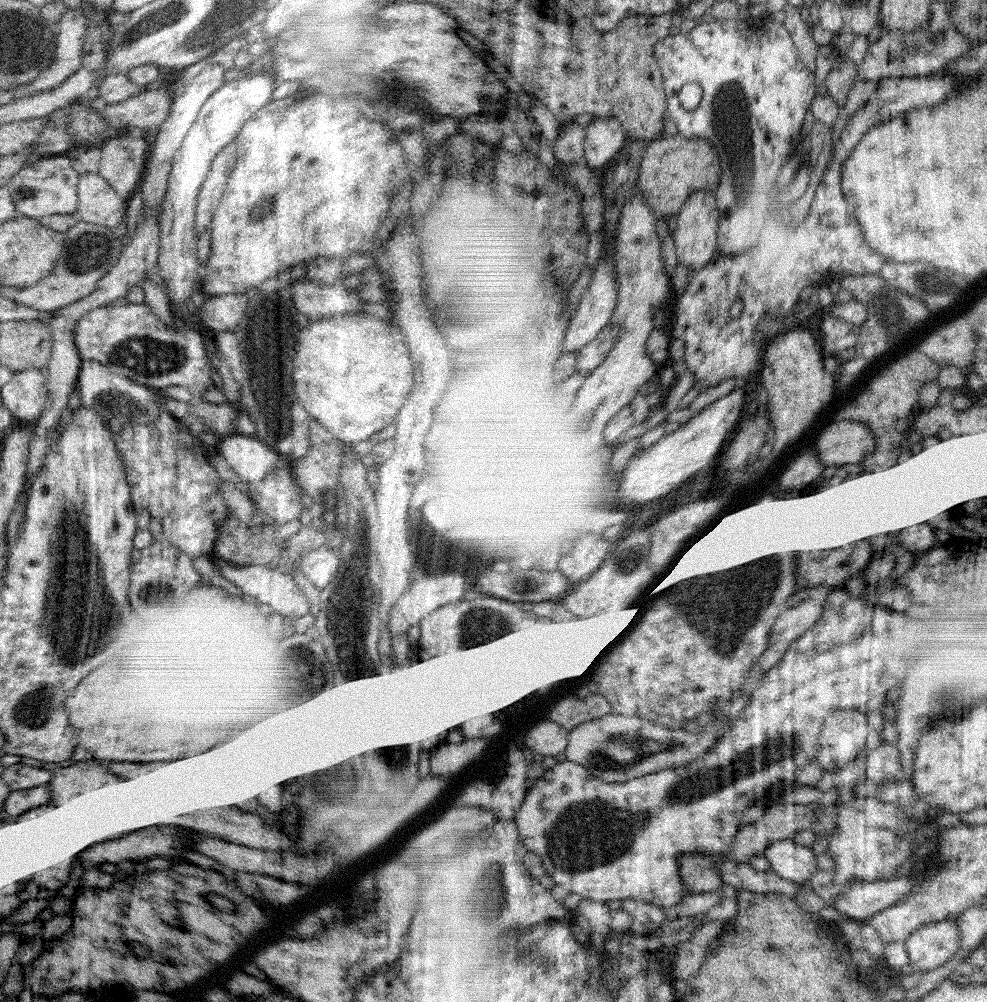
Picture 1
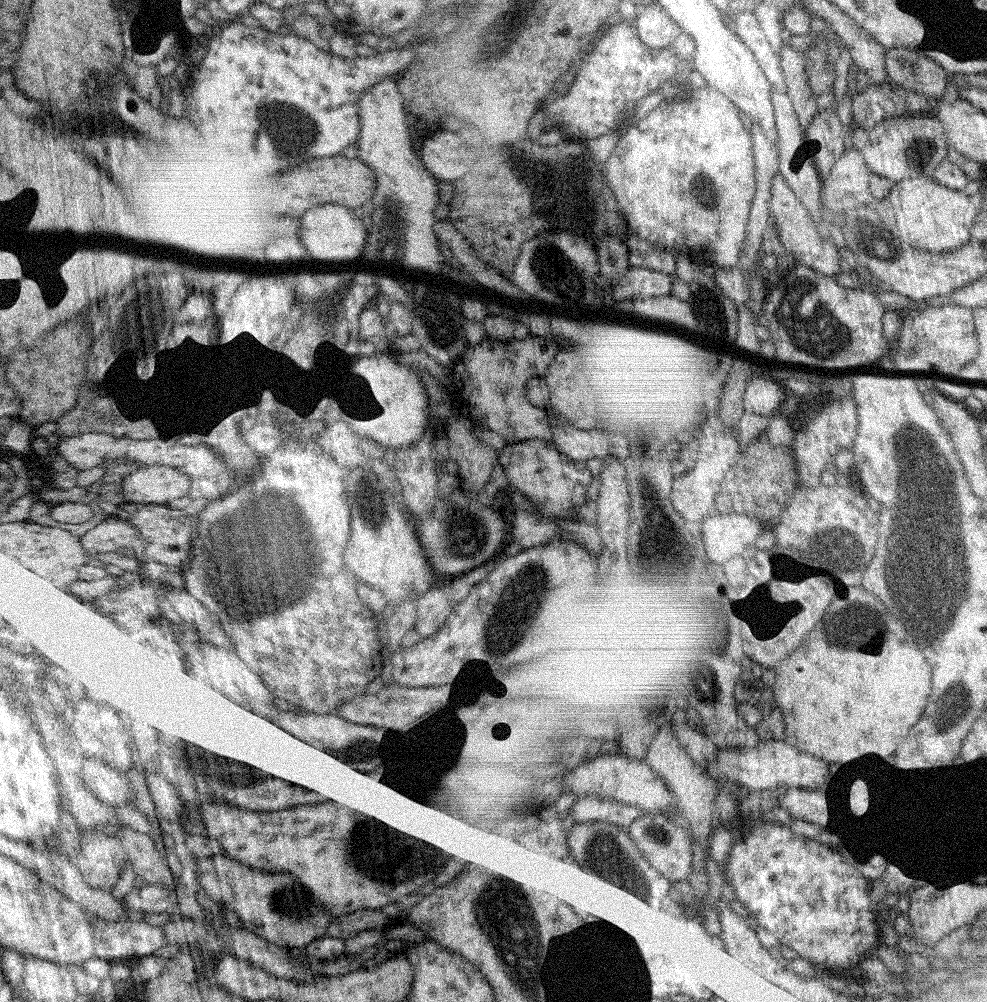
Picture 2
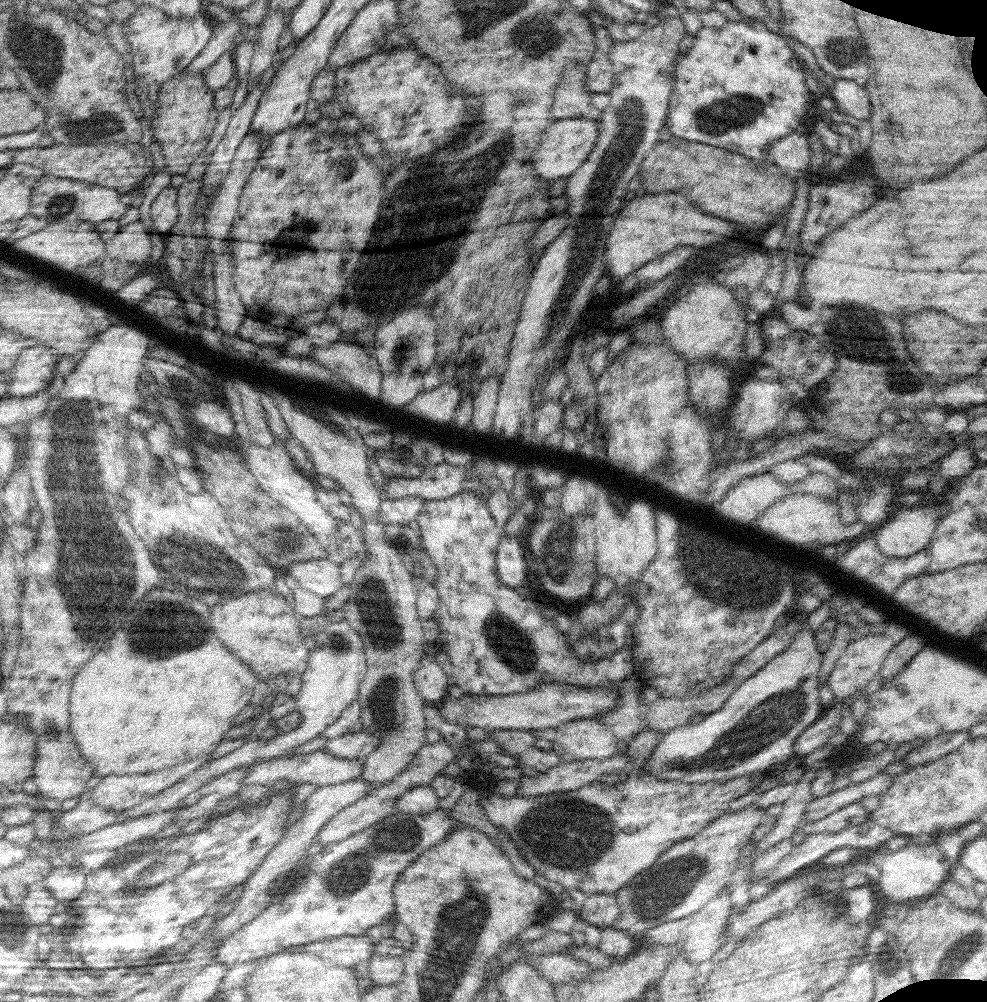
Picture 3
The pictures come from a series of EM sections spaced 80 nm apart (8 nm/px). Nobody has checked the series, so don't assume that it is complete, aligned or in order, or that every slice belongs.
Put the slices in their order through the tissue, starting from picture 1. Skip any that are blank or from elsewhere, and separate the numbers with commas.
1, 2, 3

